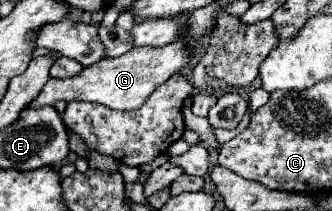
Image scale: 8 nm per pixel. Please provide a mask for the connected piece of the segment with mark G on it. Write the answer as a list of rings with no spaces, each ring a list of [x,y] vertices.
[[[174,41],[164,47],[134,47],[120,57],[104,57],[104,61],[82,69],[82,73],[72,79],[50,79],[30,107],[56,105],[56,101],[92,101],[118,111],[138,109],[158,85],[168,81],[174,73],[180,73],[192,55],[194,49],[184,41]]]

